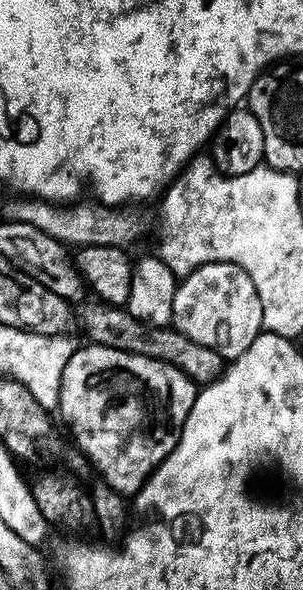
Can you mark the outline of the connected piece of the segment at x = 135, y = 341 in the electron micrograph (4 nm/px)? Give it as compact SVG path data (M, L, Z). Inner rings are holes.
M93 303L80 309L80 329L87 333L89 340L96 345L107 345L120 351L148 355L152 359L160 359L164 363L172 363L184 375L188 375L196 383L209 383L221 378L224 373L224 358L212 347L204 347L178 329L164 325L143 327L139 320L129 313L126 307L107 307L102 303Z

